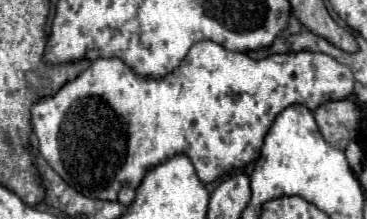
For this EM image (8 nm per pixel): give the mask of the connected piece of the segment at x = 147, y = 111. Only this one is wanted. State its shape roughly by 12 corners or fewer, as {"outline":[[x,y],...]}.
{"outline":[[191,46],[159,82],[97,58],[31,122],[85,196],[175,154],[203,184],[283,108],[347,98],[323,52]]}

